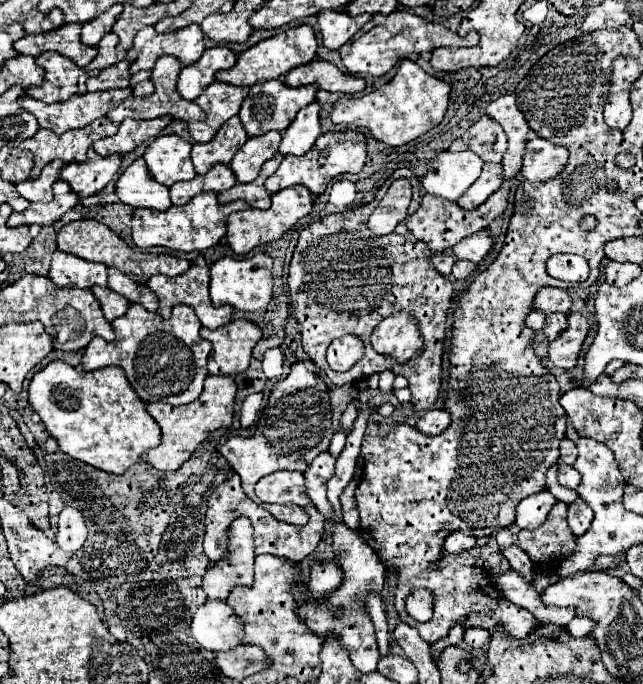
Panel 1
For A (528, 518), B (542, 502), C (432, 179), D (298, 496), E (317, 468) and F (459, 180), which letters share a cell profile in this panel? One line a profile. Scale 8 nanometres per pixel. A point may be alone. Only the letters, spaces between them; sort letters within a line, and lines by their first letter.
A B
C F
D
E

